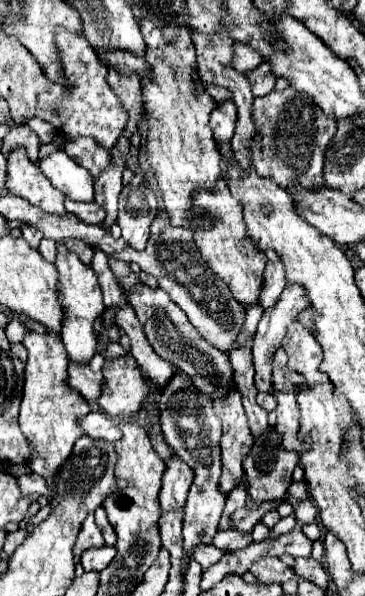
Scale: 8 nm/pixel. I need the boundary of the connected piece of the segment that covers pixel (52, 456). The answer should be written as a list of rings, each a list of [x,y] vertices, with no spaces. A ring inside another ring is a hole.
[[[27,330],[23,346],[27,348],[29,356],[25,364],[25,386],[20,405],[19,426],[24,436],[31,442],[31,462],[28,465],[32,473],[44,478],[50,496],[53,497],[57,493],[54,486],[57,468],[69,458],[75,440],[85,434],[81,432],[77,420],[91,408],[83,400],[83,396],[77,394],[73,388],[69,388],[67,384],[69,358],[57,334],[37,334],[33,330]]]

